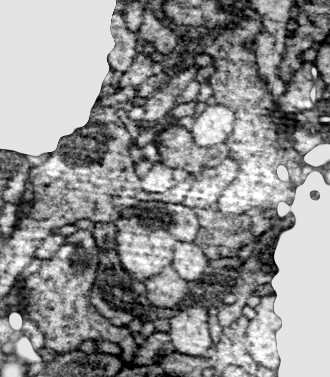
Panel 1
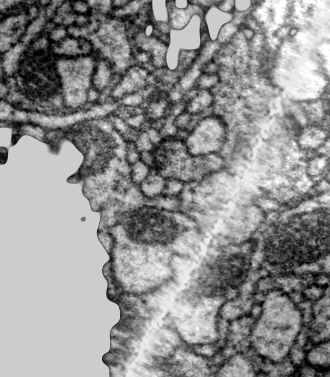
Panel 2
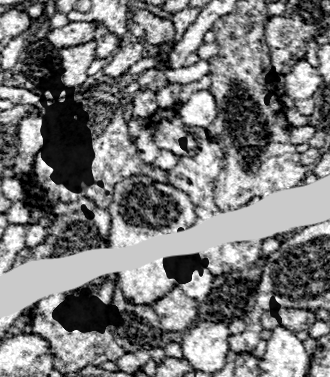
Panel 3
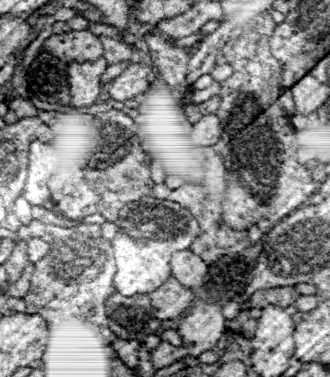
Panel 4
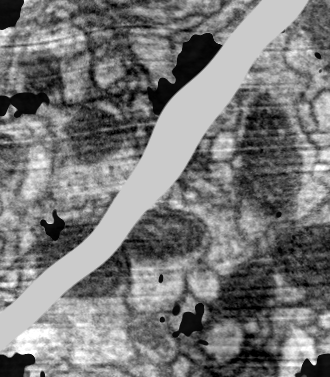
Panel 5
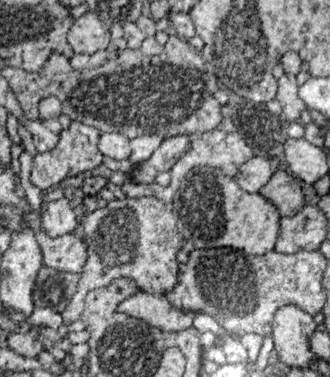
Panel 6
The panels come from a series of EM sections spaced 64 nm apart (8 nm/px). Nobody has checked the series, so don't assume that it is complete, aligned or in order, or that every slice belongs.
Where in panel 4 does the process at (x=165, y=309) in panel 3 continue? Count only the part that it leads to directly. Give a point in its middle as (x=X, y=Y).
(x=172, y=300)

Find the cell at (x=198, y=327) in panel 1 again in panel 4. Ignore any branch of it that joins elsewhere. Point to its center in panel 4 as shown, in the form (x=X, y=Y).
(x=204, y=326)

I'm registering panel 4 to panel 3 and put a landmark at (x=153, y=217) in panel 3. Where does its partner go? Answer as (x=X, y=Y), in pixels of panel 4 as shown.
(x=158, y=229)

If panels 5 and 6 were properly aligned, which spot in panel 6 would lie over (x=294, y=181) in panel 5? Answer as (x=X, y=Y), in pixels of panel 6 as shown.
(x=158, y=72)

